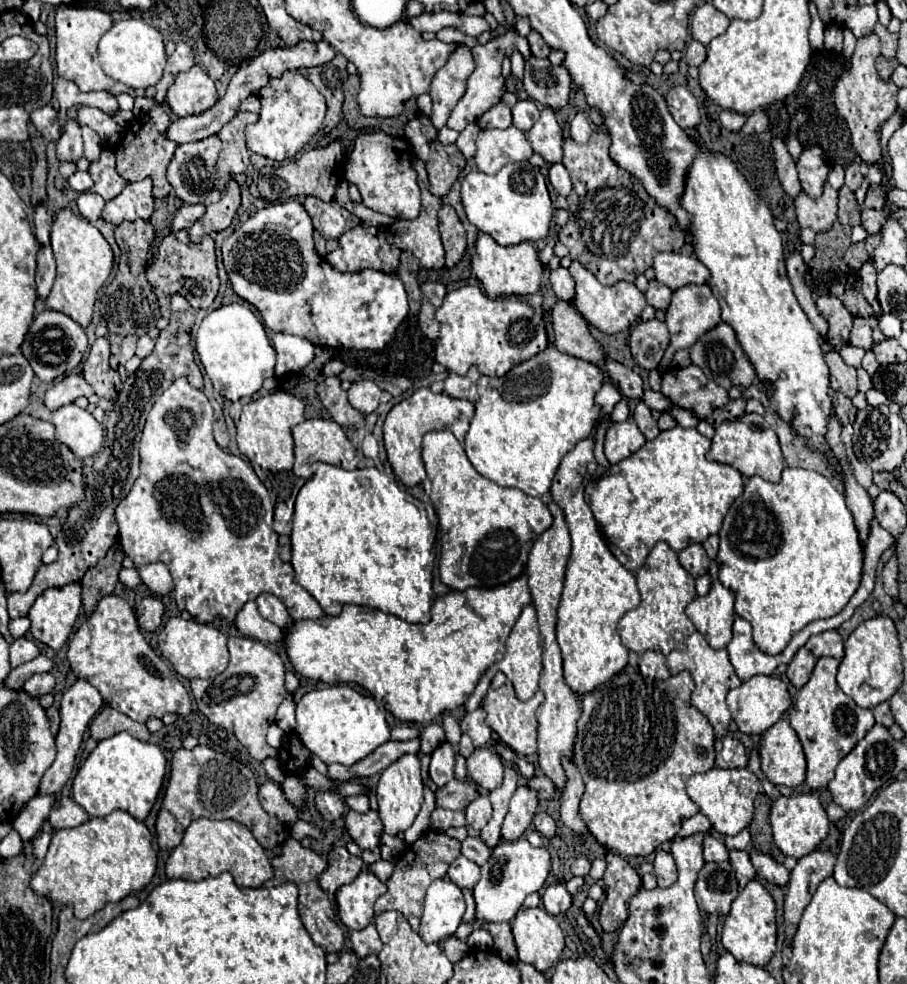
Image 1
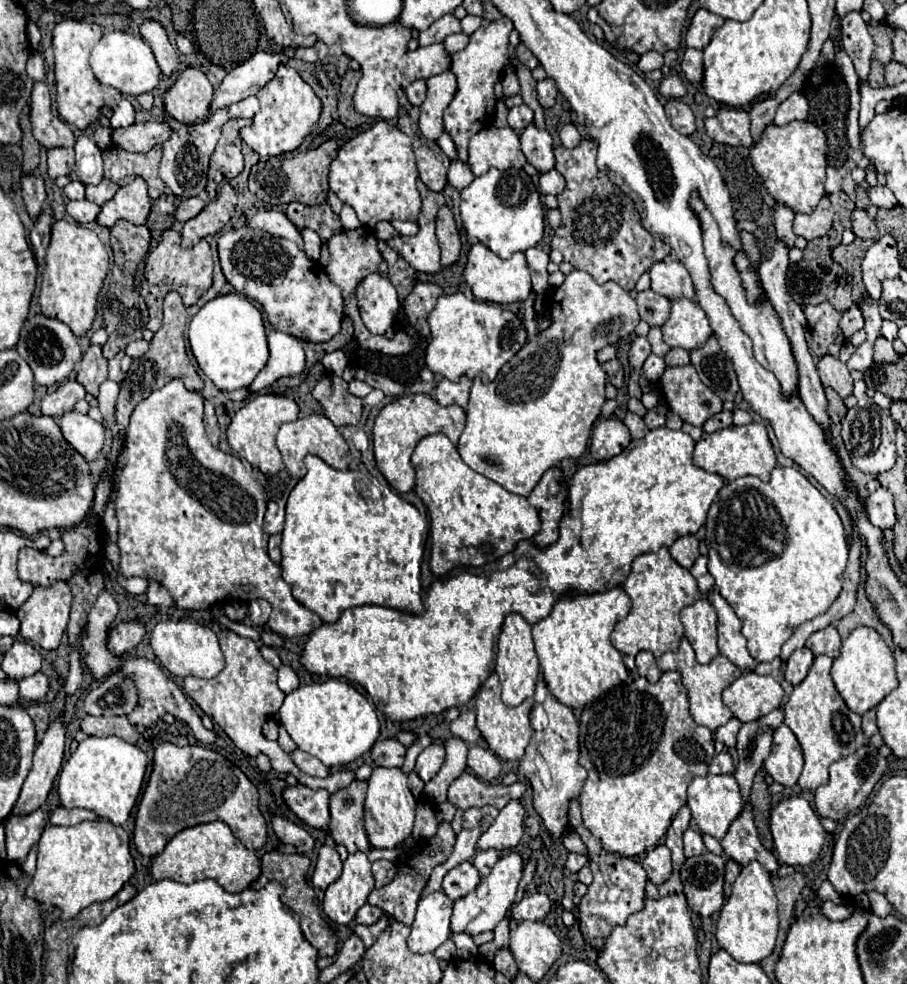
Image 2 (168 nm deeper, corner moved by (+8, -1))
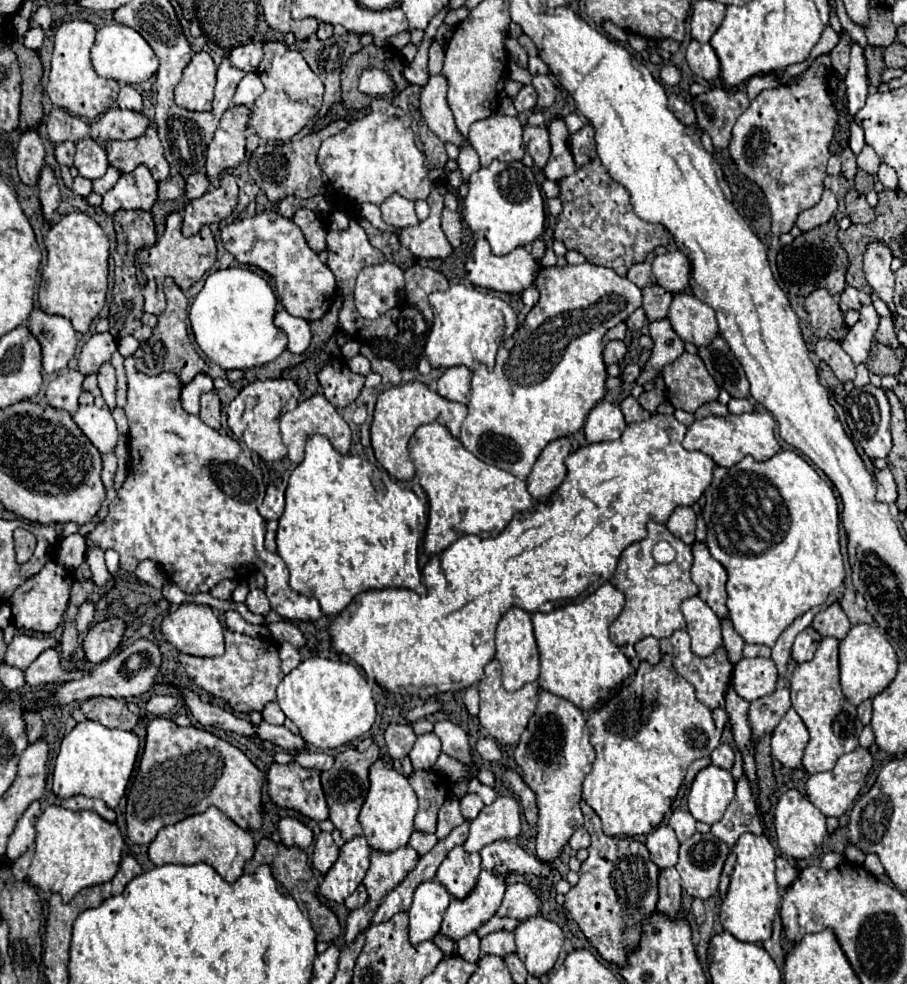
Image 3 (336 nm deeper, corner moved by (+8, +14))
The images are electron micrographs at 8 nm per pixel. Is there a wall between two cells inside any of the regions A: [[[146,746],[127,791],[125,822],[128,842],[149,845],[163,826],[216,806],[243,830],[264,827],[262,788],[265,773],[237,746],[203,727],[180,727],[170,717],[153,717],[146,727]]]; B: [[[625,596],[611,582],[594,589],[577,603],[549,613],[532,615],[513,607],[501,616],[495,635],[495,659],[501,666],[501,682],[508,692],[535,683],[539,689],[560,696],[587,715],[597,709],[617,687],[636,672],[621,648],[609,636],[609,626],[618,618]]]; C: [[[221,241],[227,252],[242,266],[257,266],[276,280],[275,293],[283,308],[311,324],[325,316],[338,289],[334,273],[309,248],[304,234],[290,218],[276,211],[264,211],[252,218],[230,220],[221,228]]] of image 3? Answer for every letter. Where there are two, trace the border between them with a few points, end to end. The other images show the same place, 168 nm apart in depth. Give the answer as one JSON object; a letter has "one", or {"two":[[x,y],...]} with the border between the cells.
{"A":"one","B":{"two":[[532,615],[531,623],[539,654],[540,667],[536,683]]},"C":"one"}

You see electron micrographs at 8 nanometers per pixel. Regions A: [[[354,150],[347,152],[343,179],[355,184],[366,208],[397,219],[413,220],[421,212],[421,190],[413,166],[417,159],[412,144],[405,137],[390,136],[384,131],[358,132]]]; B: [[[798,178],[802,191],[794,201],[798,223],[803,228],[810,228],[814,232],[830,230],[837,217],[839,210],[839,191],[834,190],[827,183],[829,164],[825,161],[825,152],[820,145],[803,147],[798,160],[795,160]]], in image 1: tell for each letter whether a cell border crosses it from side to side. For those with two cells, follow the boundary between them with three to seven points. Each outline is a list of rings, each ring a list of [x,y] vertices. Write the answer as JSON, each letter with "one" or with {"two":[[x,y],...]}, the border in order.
{"A":"one","B":{"two":[[827,183],[823,186],[821,194],[815,199],[802,191]]}}

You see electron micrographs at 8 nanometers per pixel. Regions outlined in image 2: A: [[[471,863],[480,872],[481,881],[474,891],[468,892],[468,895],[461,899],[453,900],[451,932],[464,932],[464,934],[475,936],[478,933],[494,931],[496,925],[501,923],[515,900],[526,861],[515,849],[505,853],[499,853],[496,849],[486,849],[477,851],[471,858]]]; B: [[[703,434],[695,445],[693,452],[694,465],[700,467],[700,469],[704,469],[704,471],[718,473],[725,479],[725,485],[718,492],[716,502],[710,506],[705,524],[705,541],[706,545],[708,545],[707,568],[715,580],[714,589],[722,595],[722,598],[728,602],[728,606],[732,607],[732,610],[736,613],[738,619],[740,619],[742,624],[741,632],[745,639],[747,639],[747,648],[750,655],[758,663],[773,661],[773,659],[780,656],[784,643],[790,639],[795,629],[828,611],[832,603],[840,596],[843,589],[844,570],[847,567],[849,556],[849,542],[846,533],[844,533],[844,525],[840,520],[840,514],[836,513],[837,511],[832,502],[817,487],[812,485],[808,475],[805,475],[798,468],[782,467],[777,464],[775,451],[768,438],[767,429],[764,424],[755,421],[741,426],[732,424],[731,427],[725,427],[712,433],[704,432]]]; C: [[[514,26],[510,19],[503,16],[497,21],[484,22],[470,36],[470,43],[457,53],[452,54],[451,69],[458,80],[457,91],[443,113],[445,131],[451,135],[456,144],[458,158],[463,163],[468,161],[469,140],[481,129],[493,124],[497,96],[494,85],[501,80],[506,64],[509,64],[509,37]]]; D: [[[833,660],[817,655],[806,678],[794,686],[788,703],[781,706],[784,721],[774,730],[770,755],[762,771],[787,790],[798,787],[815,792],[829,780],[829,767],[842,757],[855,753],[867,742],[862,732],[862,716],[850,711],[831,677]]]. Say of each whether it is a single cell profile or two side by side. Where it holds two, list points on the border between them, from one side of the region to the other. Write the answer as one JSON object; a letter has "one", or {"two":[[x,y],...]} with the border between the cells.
{"A":{"two":[[500,853],[488,873],[481,876]]},"B":{"two":[[778,465],[770,472],[770,478],[766,482],[750,474],[725,482]]},"C":"one","D":{"two":[[782,722],[795,736],[802,753],[803,765],[796,782],[797,786]]}}

